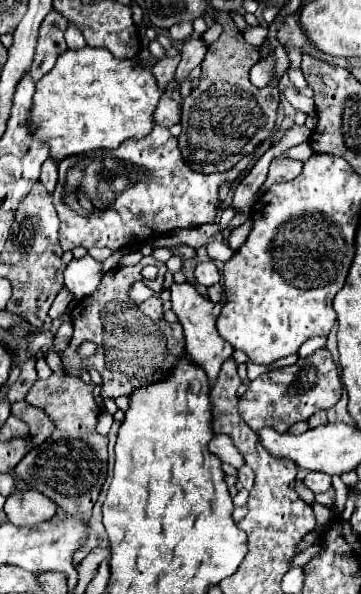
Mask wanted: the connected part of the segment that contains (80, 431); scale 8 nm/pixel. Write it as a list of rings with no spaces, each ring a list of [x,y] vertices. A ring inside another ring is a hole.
[[[50,351],[46,361],[50,369],[54,369],[54,373],[46,381],[36,381],[36,385],[26,395],[26,403],[46,411],[46,415],[54,421],[56,429],[42,445],[32,447],[24,455],[18,465],[20,469],[16,469],[16,479],[28,489],[36,489],[48,499],[52,499],[62,511],[78,511],[88,521],[92,515],[92,507],[100,495],[100,489],[106,481],[108,437],[96,431],[96,417],[100,415],[100,407],[92,397],[94,385],[86,385],[78,377],[72,377],[62,367],[62,361],[54,351]]]

